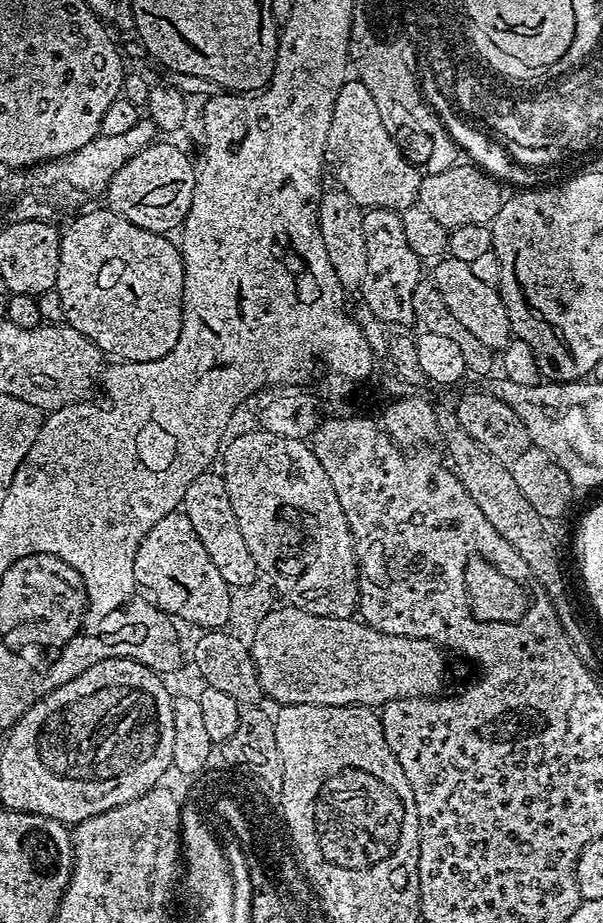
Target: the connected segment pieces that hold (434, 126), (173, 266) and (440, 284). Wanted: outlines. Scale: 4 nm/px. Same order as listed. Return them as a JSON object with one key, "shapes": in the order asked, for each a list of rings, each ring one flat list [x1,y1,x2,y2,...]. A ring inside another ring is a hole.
{"shapes":[[[353,15,352,31,348,41,348,54,354,65,355,75,364,83,366,90,378,102,378,114,382,114,382,126,394,138,400,153,415,168,427,174,438,174,451,168,458,160,458,149,452,136,444,128,444,123,437,120,435,112,424,98,420,89,421,77,416,76,416,68,412,65,411,47,398,49,385,48,374,38,373,25,367,15]],[[107,206,96,208,93,212,82,213,68,229,63,229,60,237,60,261,58,262,58,278,56,279,55,290,58,298,61,299,67,327,78,330,83,336,93,340,105,357,112,356,108,358,115,358,120,362,126,360,130,362,154,362,158,358,170,354,170,350,174,350,182,330,186,297,184,294,184,257,180,255,179,247,173,241,171,244,168,239,167,235,151,232,142,226,134,226,134,222,122,218]],[[441,258,435,261,436,268,430,276,431,283,446,298,446,306,450,306,450,314,474,334,474,338,479,338,481,342,486,342,494,350,503,350,507,346,510,337,513,335,512,318,506,310,506,306,500,301,499,291,492,288,484,280,479,280,475,276,473,269,466,262,458,262,451,258]]]}

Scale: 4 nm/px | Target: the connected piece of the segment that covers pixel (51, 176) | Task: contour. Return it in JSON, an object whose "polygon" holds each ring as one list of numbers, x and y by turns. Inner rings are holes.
{"polygon":[[142,118,126,134,110,134,96,136,86,146,74,150,71,156,60,156,56,160,46,160,43,164,35,165,30,175,44,188,56,188,61,184,64,188,73,188,76,192,107,193,110,178,134,158,134,154,142,154,149,146,157,143,158,129,154,121]]}

